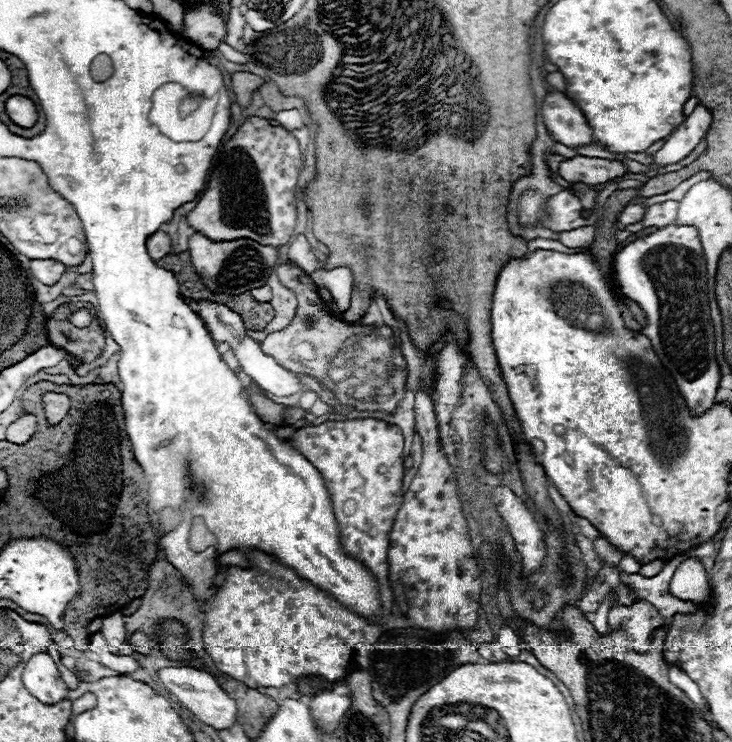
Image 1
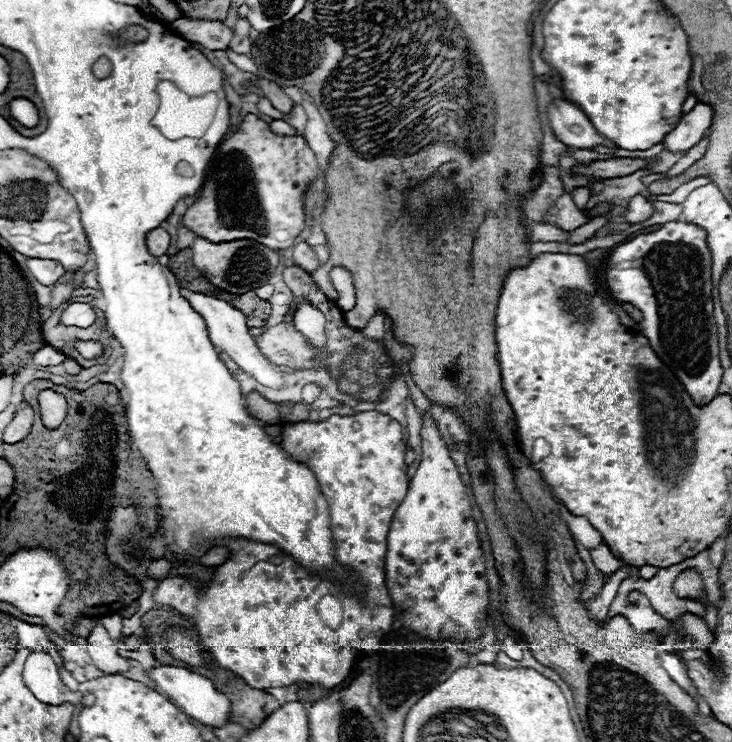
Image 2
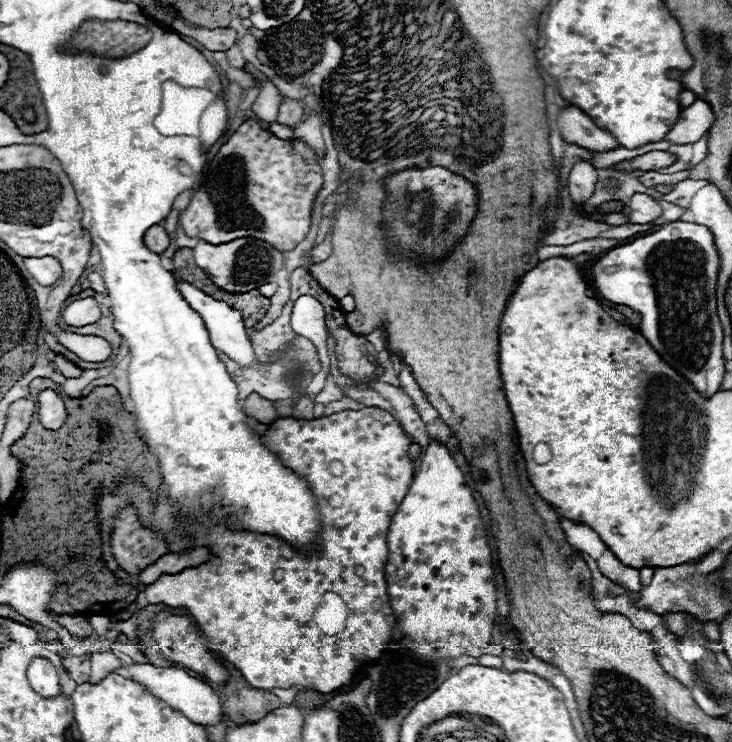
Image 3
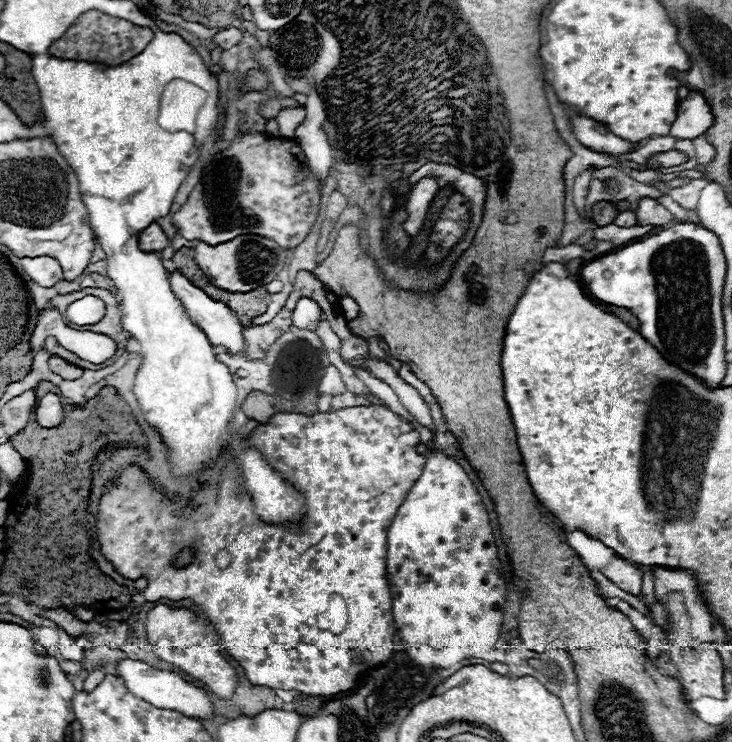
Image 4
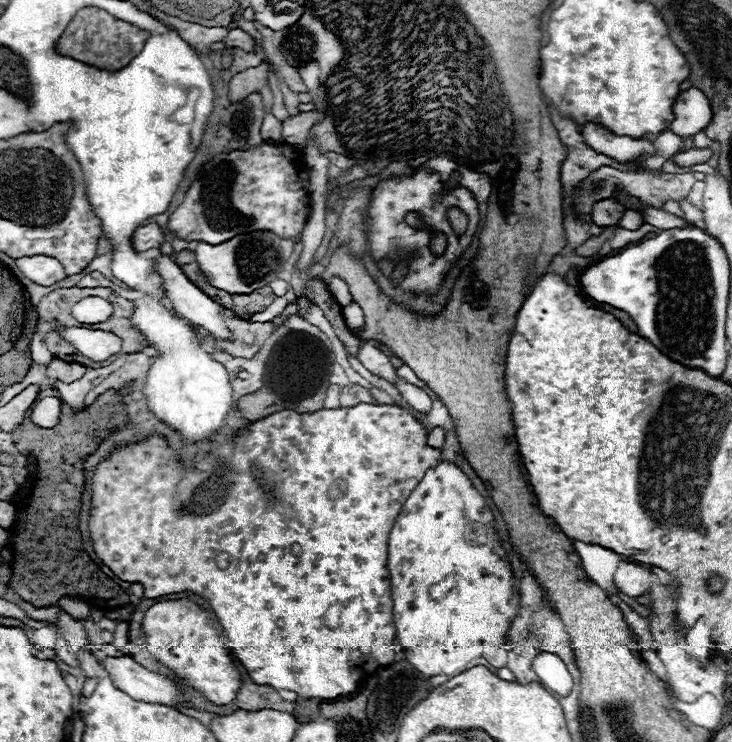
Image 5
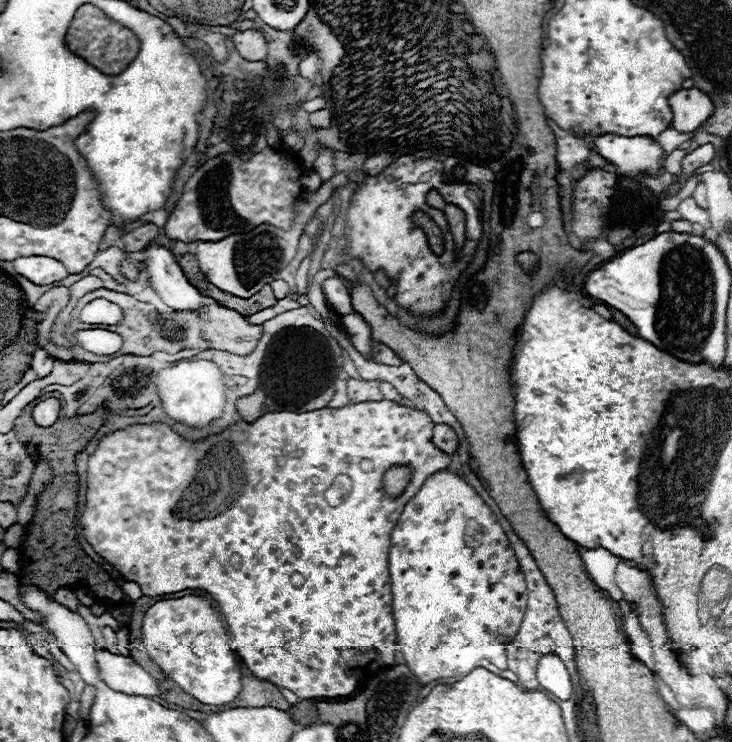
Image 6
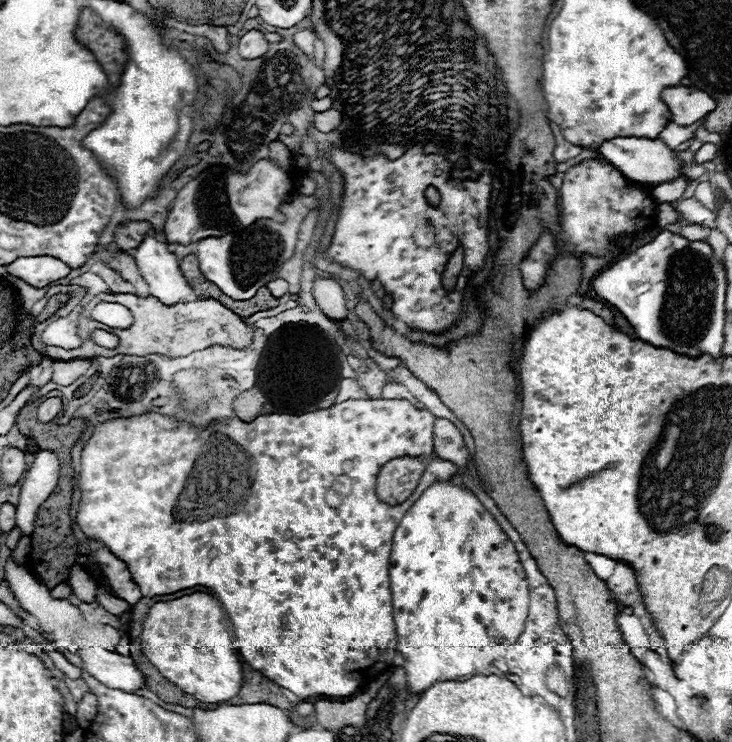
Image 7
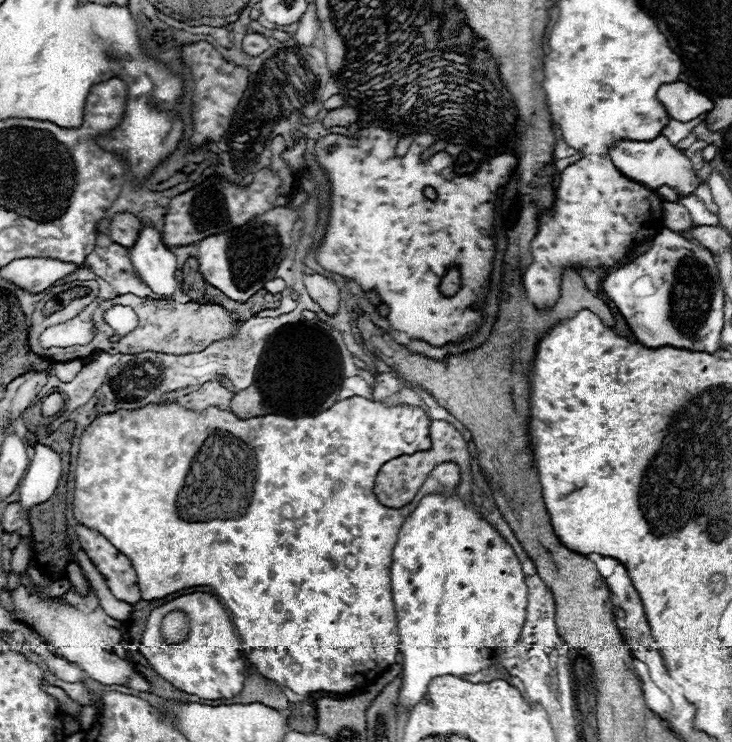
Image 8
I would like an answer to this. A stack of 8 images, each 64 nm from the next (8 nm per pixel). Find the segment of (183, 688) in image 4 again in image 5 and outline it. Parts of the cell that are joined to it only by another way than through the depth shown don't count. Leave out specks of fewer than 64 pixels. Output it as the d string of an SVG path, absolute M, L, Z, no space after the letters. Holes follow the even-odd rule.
M106 656L104 668L114 686L136 700L156 702L164 706L176 706L184 702L184 694L176 684L172 684L168 678L160 674L146 670L130 656Z

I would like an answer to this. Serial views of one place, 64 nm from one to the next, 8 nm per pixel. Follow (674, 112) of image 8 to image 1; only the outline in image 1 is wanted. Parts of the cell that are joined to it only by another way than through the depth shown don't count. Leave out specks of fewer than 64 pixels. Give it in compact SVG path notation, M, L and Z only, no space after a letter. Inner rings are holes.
M696 106L696 110L684 118L684 122L668 136L664 146L654 154L654 160L662 166L674 164L686 158L696 144L706 136L712 124L712 114L704 106Z

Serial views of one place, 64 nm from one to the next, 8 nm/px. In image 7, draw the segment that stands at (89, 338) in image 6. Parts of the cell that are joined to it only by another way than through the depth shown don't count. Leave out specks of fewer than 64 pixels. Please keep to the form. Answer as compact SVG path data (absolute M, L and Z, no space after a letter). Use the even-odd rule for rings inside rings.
M96 330L92 334L92 340L96 344L100 344L100 346L106 346L106 348L116 348L118 346L118 338L114 334L110 334L110 332L104 332L104 330Z

